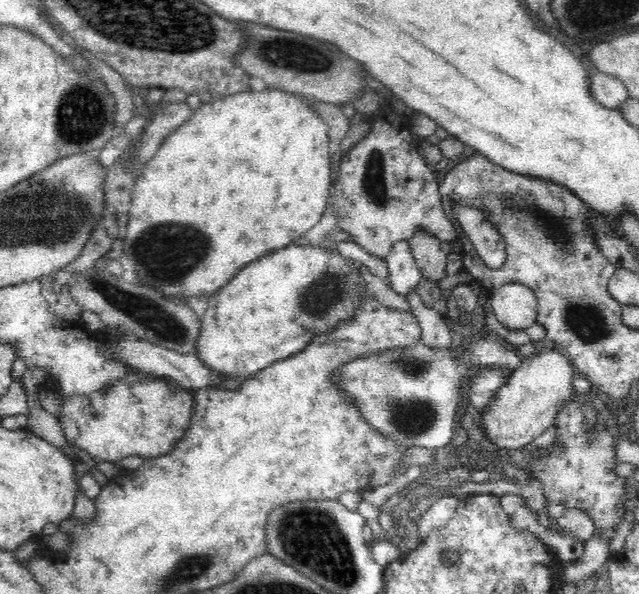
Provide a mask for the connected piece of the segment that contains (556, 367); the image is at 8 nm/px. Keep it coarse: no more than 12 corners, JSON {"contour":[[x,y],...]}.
{"contour":[[568,355],[524,358],[479,423],[520,449],[577,395]]}

